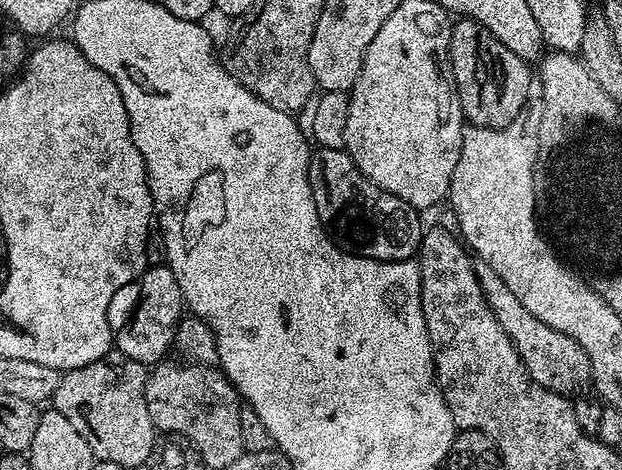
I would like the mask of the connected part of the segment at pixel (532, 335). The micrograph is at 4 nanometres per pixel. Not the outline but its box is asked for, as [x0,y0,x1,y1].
[475,263,592,397]

